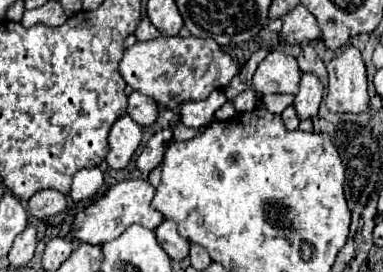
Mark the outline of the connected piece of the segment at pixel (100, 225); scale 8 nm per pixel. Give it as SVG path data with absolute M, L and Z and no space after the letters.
M132 179L132 181L116 183L114 187L108 189L106 195L98 197L92 205L78 211L74 225L72 225L74 239L82 243L90 243L90 245L102 245L106 241L116 239L120 233L124 233L124 229L128 229L134 223L154 231L164 221L164 217L160 211L152 209L150 205L152 197L154 197L154 187L146 179Z

